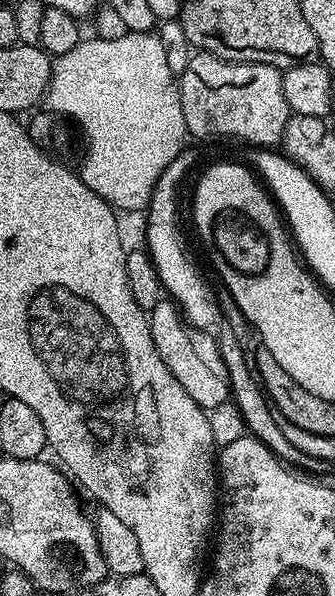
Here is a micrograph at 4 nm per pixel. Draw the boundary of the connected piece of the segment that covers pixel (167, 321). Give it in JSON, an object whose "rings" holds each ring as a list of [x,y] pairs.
{"rings":[[[170,300],[156,304],[156,308],[148,312],[148,317],[152,344],[156,344],[156,352],[160,352],[160,360],[168,364],[168,372],[176,376],[180,388],[184,388],[184,392],[188,392],[188,396],[196,400],[200,409],[209,412],[219,404],[231,401],[230,377],[214,339],[195,330],[183,318],[182,311],[177,305]]]}

